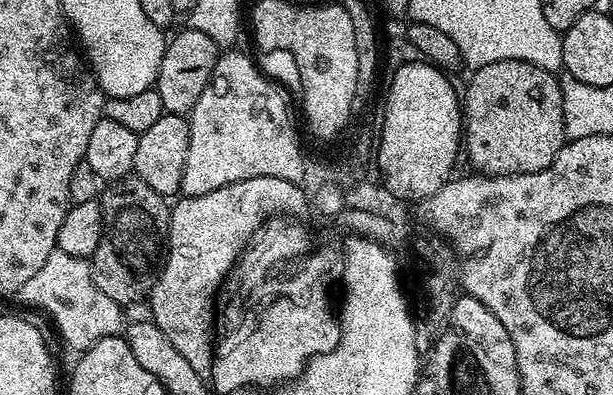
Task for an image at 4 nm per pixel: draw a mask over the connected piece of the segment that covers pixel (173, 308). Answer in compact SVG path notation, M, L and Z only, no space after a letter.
M258 176L250 180L238 180L234 184L226 184L222 188L214 188L214 192L206 192L206 196L181 197L177 206L170 210L168 236L166 239L166 257L158 270L156 285L152 287L150 305L151 321L155 322L162 332L166 332L166 340L194 364L199 374L207 375L212 368L214 353L214 323L218 318L218 295L232 271L237 258L245 246L255 236L256 231L273 216L280 216L283 210L292 214L300 214L306 208L304 191L297 183L282 180L274 176Z

